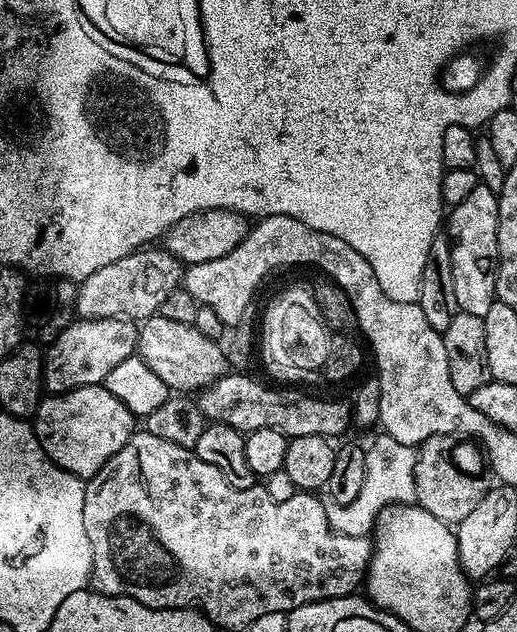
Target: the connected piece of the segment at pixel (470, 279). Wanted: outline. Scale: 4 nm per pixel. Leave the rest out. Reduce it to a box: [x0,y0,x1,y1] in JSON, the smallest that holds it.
[447,186,499,316]

